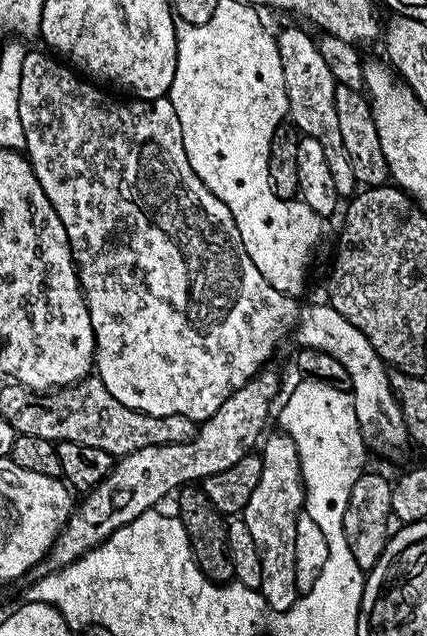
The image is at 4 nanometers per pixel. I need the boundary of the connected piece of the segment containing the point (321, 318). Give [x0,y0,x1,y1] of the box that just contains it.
[19,49,410,454]

